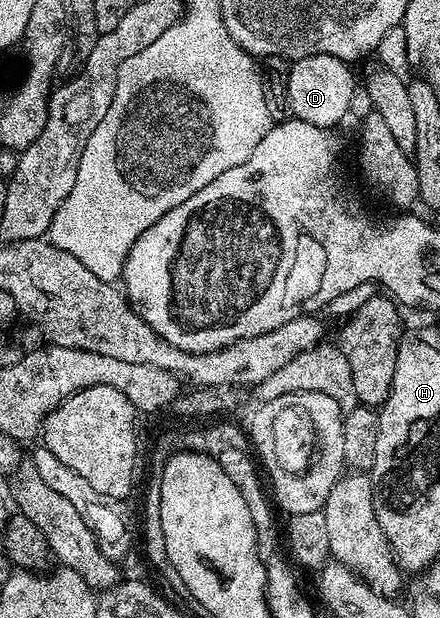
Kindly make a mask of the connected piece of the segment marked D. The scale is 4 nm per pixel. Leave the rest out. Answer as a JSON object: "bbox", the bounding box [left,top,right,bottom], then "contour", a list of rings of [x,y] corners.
{"bbox":[288,55,354,129],"contour":[[[313,55],[293,60],[288,73],[288,101],[291,116],[317,127],[334,129],[334,126],[349,113],[350,102],[354,99],[354,75],[350,72],[350,67],[351,64],[347,60],[331,55]]]}

